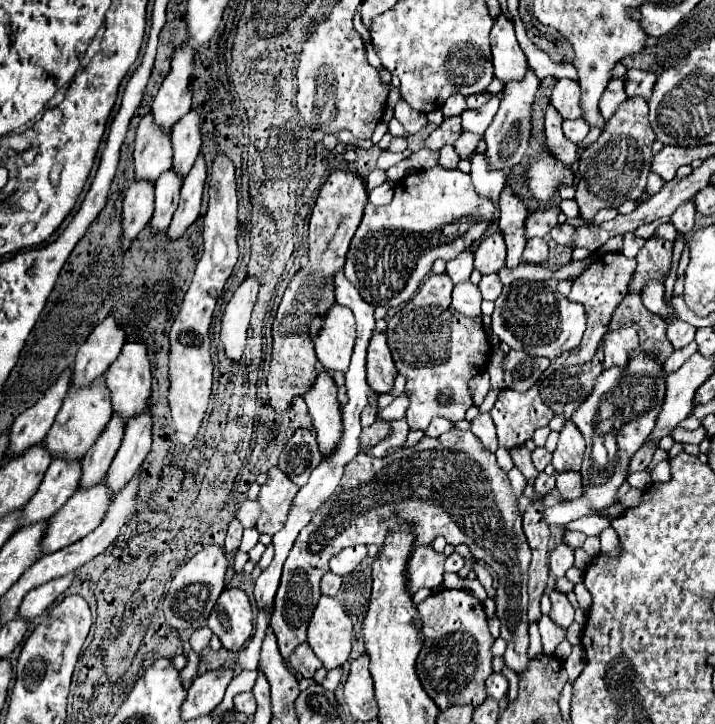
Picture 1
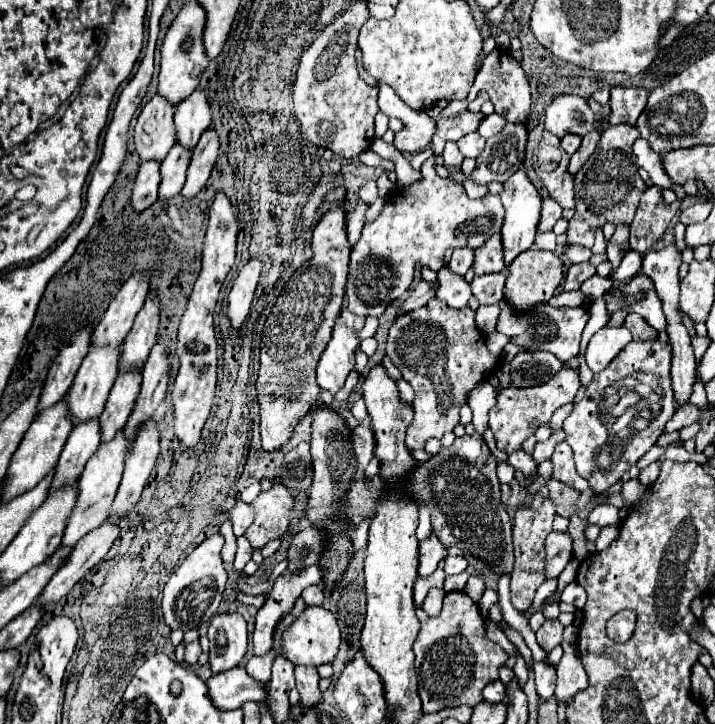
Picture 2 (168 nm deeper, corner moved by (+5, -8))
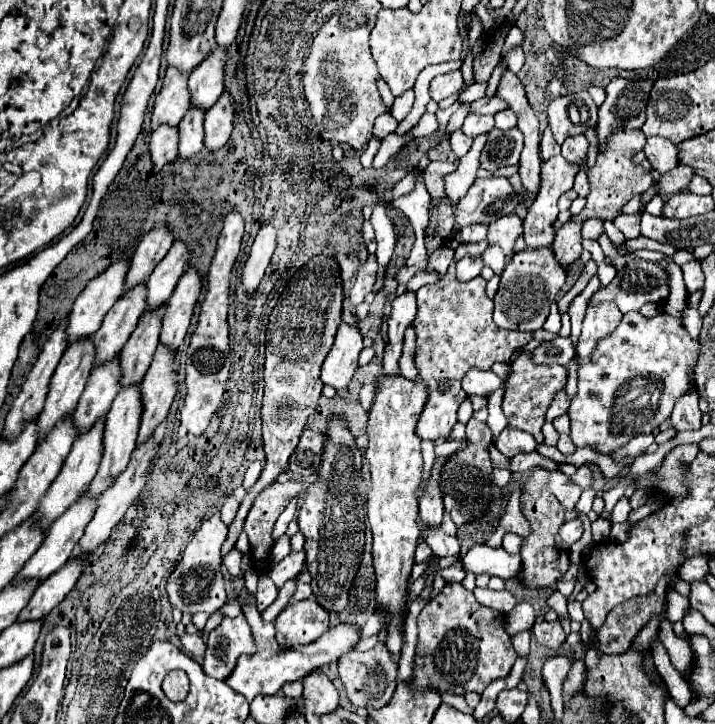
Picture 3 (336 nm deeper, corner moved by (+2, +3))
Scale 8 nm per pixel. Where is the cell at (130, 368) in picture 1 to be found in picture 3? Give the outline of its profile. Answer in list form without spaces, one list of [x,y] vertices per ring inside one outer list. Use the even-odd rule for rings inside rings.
[[[173,244],[165,260],[161,260],[155,266],[153,276],[149,276],[149,282],[147,282],[147,310],[149,312],[159,310],[173,294],[177,280],[185,272],[185,256],[189,256],[185,252],[185,244]]]

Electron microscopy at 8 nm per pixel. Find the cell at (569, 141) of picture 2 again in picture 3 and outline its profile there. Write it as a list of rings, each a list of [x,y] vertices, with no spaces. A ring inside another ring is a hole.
[[[577,134],[577,136],[569,136],[569,140],[563,142],[561,146],[561,154],[563,158],[567,158],[569,162],[579,162],[581,158],[587,156],[587,148],[589,148],[589,142],[583,134]]]

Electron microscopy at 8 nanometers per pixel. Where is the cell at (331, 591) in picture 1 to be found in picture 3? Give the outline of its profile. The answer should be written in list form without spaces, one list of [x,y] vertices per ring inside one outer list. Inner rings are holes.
[[[303,572],[299,576],[295,600],[305,600],[305,598],[311,598],[311,596],[313,596],[313,592],[311,592],[311,576],[309,576],[309,572]]]

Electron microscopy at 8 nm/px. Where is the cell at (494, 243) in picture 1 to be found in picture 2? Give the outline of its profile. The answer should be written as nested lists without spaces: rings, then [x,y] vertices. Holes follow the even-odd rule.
[[[492,235],[484,245],[480,245],[476,249],[476,257],[474,257],[474,265],[472,269],[476,271],[476,275],[484,275],[484,273],[498,273],[506,269],[504,263],[504,251],[502,251],[502,235]]]

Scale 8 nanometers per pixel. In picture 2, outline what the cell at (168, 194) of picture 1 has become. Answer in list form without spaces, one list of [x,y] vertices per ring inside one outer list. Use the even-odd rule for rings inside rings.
[[[174,143],[174,147],[168,151],[166,159],[162,161],[160,173],[162,173],[162,183],[160,183],[160,197],[168,199],[180,193],[186,181],[186,169],[190,165],[192,151],[186,151],[180,143]]]

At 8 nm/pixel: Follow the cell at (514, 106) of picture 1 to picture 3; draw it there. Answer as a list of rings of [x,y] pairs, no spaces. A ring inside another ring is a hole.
[[[493,128],[481,152],[481,168],[495,172],[501,166],[517,164],[523,150],[523,134],[519,128],[497,130]]]

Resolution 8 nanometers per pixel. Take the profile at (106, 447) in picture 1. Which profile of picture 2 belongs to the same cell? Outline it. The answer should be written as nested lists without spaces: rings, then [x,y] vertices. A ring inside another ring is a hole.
[[[134,371],[134,375],[118,375],[114,387],[110,389],[106,407],[100,415],[102,423],[102,441],[110,441],[118,429],[128,421],[134,403],[138,399],[138,391],[142,385],[142,373]]]

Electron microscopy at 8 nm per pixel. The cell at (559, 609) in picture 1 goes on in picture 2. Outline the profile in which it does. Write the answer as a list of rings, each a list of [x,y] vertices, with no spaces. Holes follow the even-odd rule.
[[[546,621],[536,633],[536,641],[546,653],[550,653],[556,645],[560,645],[562,631],[564,631],[564,627],[560,625],[560,621]]]

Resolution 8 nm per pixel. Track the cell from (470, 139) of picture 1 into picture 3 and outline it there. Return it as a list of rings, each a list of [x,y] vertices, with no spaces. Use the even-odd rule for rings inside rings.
[[[469,114],[463,122],[463,134],[469,138],[477,138],[479,134],[487,134],[489,130],[493,130],[493,116],[473,116]]]

